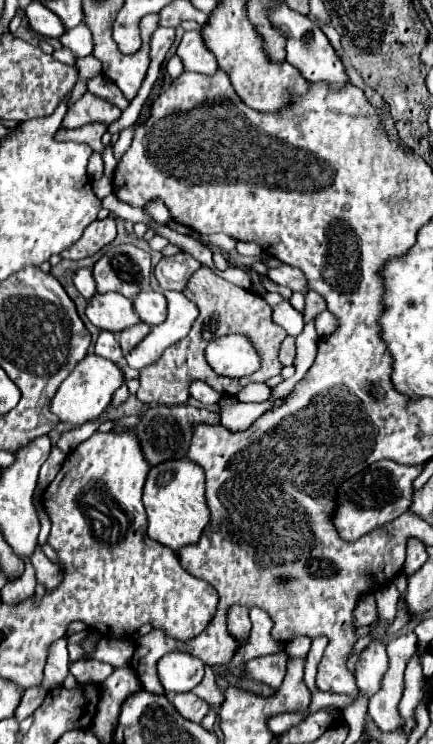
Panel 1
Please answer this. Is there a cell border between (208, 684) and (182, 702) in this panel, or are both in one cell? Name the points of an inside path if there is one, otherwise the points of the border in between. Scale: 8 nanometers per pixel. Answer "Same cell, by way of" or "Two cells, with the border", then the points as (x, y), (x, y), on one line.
Two cells, with the border (192, 691), (194, 692), (194, 694), (197, 694), (200, 698), (203, 698), (209, 705), (211, 705), (211, 707)

